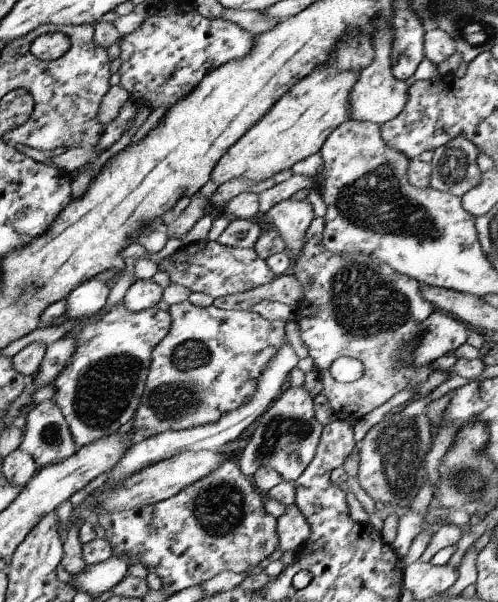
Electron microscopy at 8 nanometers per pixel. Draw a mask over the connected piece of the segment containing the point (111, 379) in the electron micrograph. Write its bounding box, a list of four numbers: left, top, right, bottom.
[49,300,170,446]

